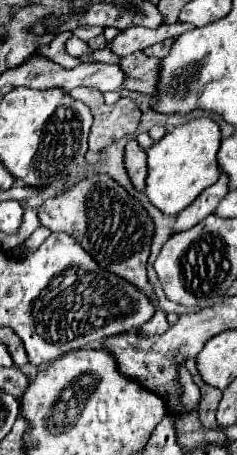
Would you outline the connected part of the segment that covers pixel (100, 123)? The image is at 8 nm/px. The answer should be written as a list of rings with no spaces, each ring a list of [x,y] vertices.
[[[74,88],[72,98],[80,98],[94,114],[92,124],[92,150],[104,150],[106,146],[118,142],[128,132],[136,132],[140,124],[140,108],[130,100],[130,108],[108,108],[104,104],[102,92],[96,88]]]

